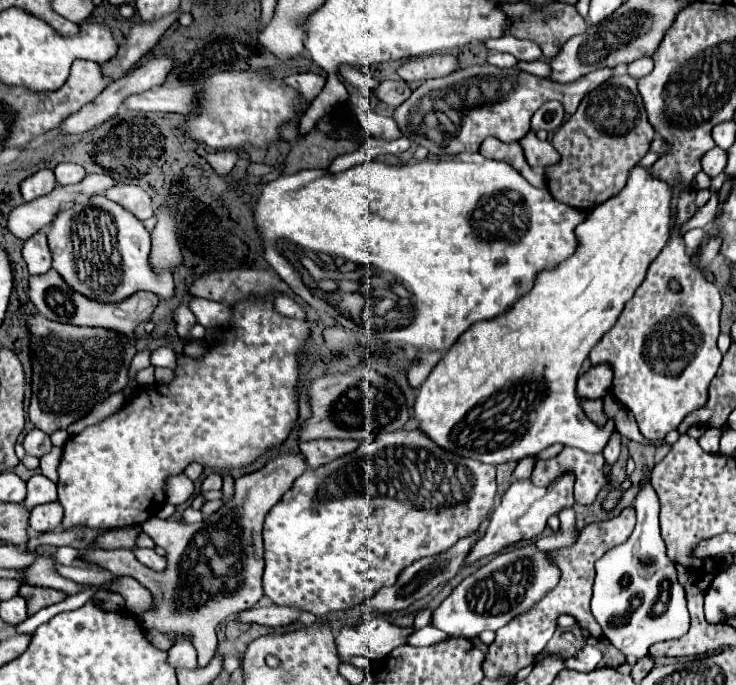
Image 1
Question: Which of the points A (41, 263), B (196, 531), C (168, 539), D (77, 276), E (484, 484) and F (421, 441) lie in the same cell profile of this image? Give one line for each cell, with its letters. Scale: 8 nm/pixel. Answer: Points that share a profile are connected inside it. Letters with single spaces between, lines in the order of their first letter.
A
B C
D
E F

